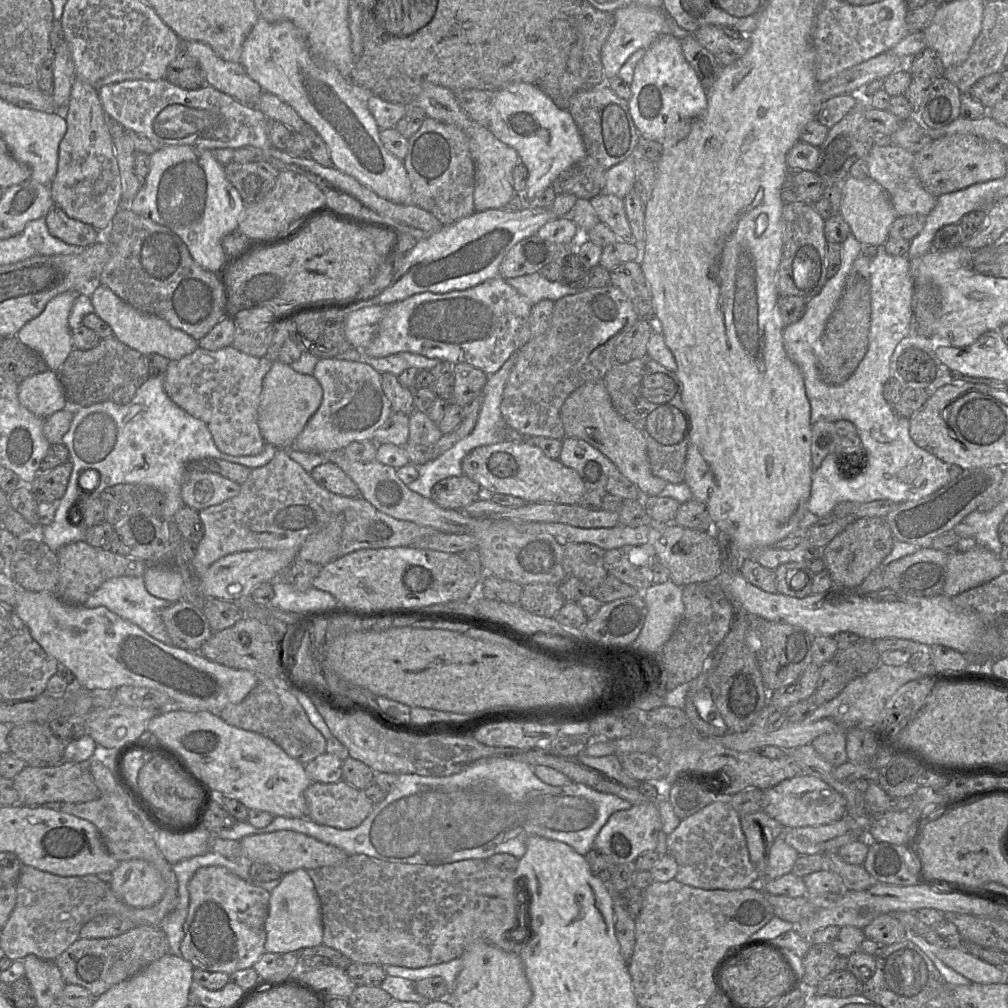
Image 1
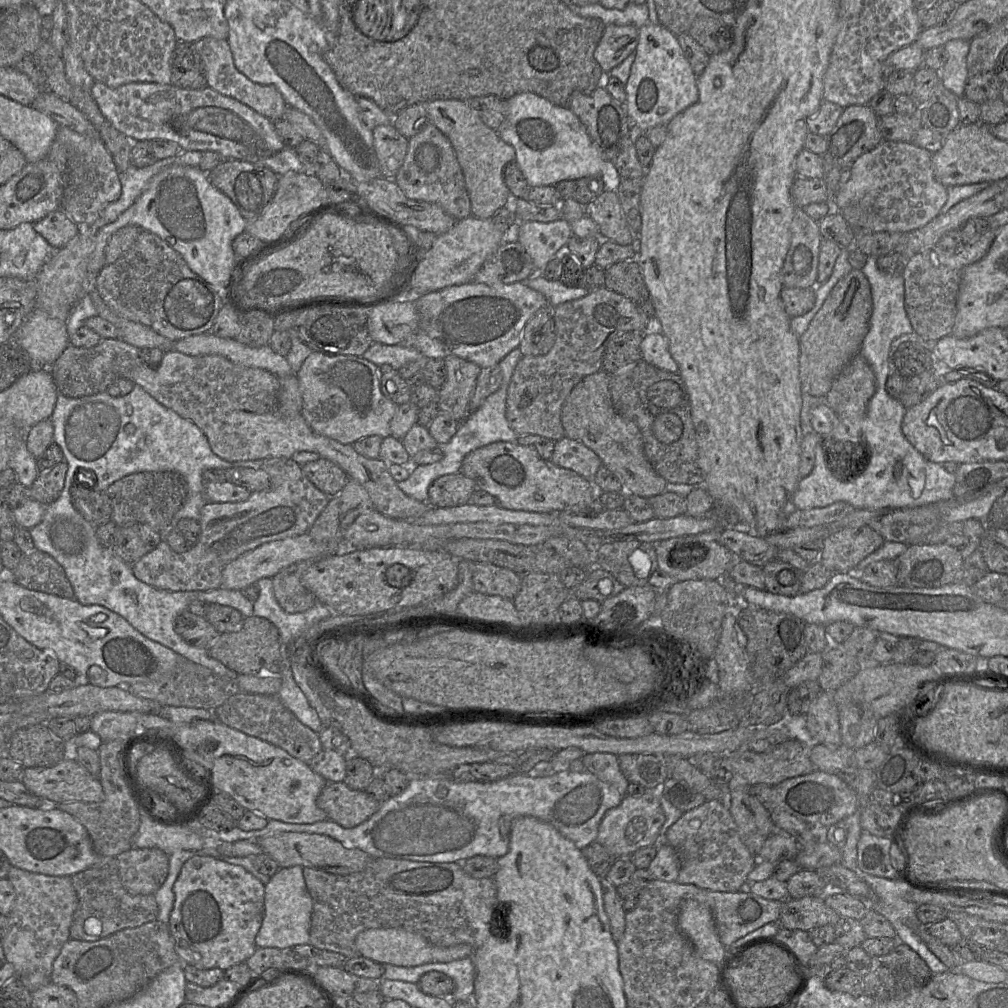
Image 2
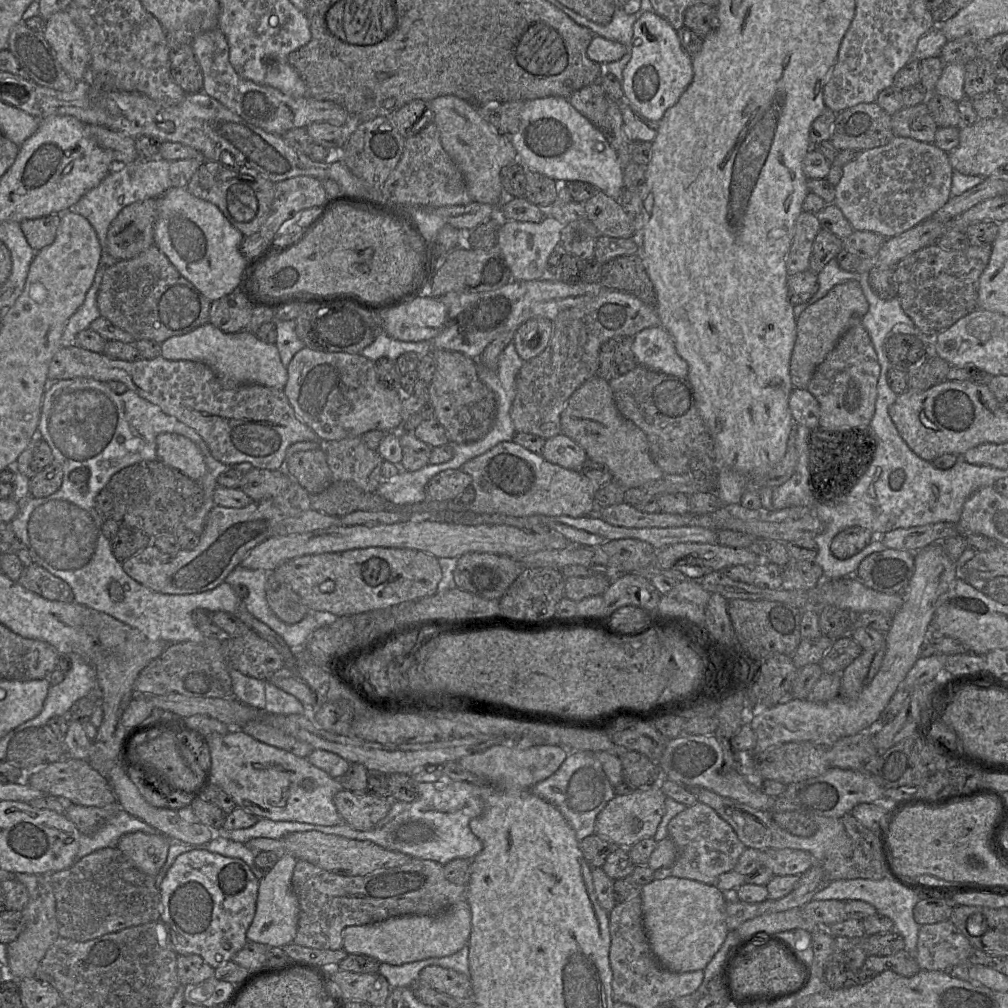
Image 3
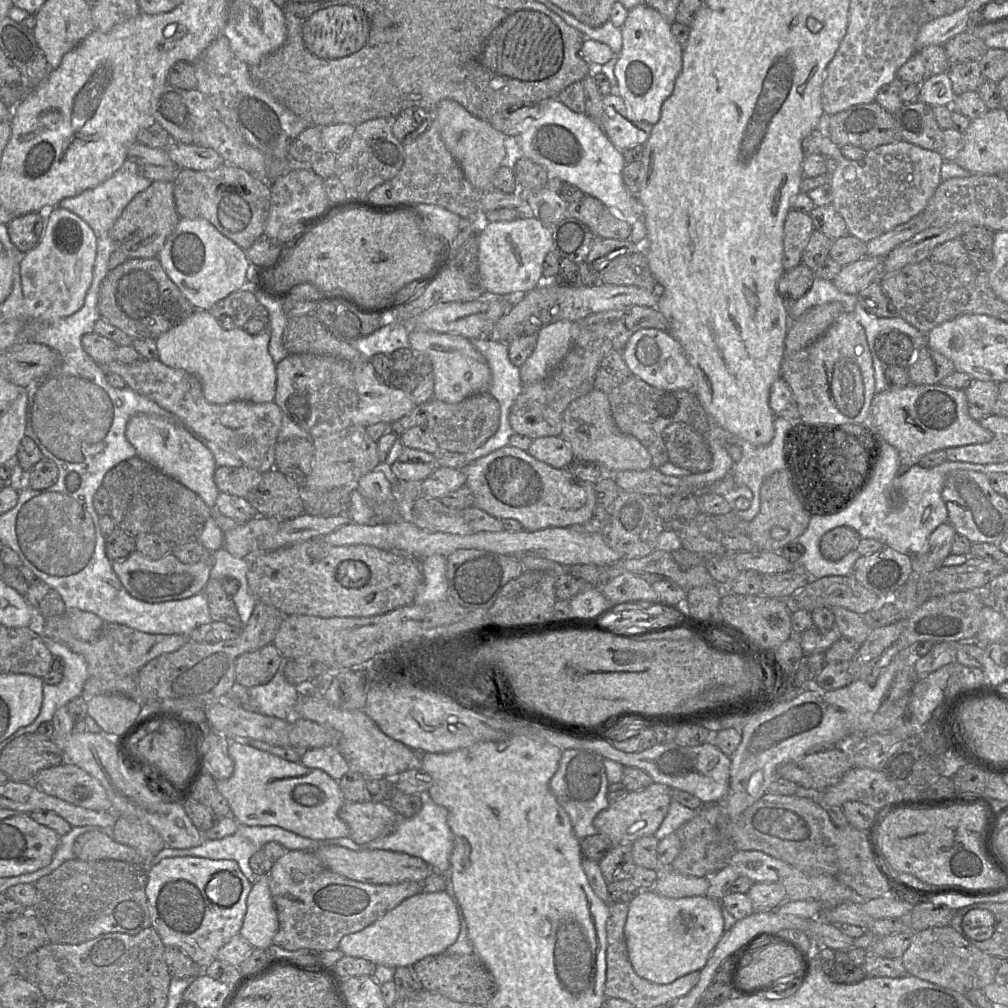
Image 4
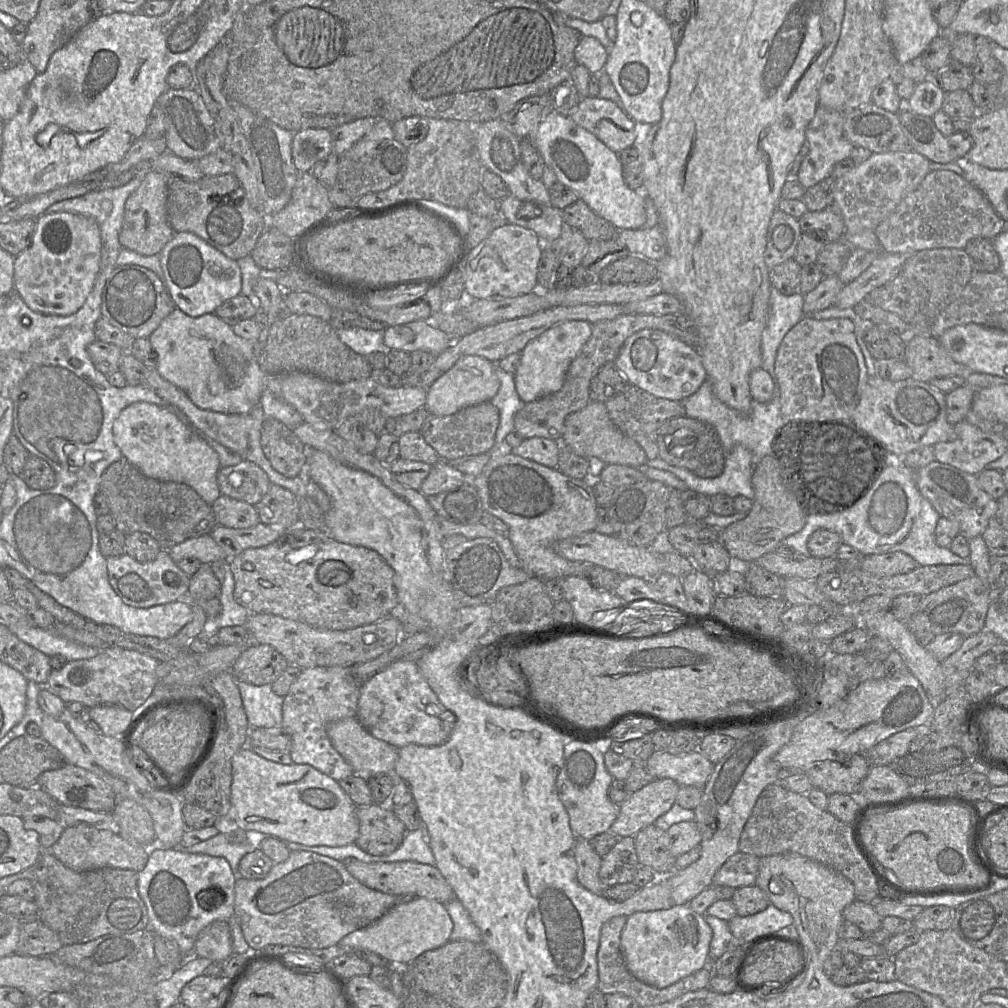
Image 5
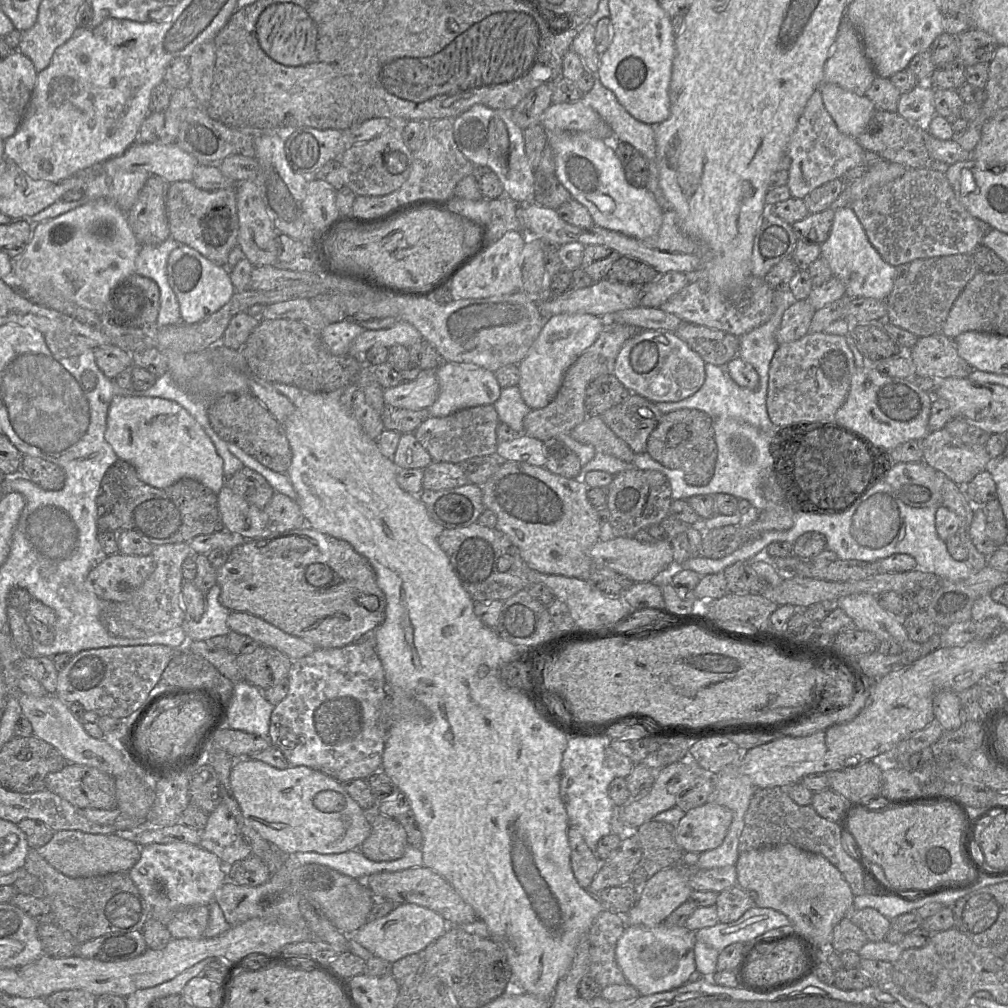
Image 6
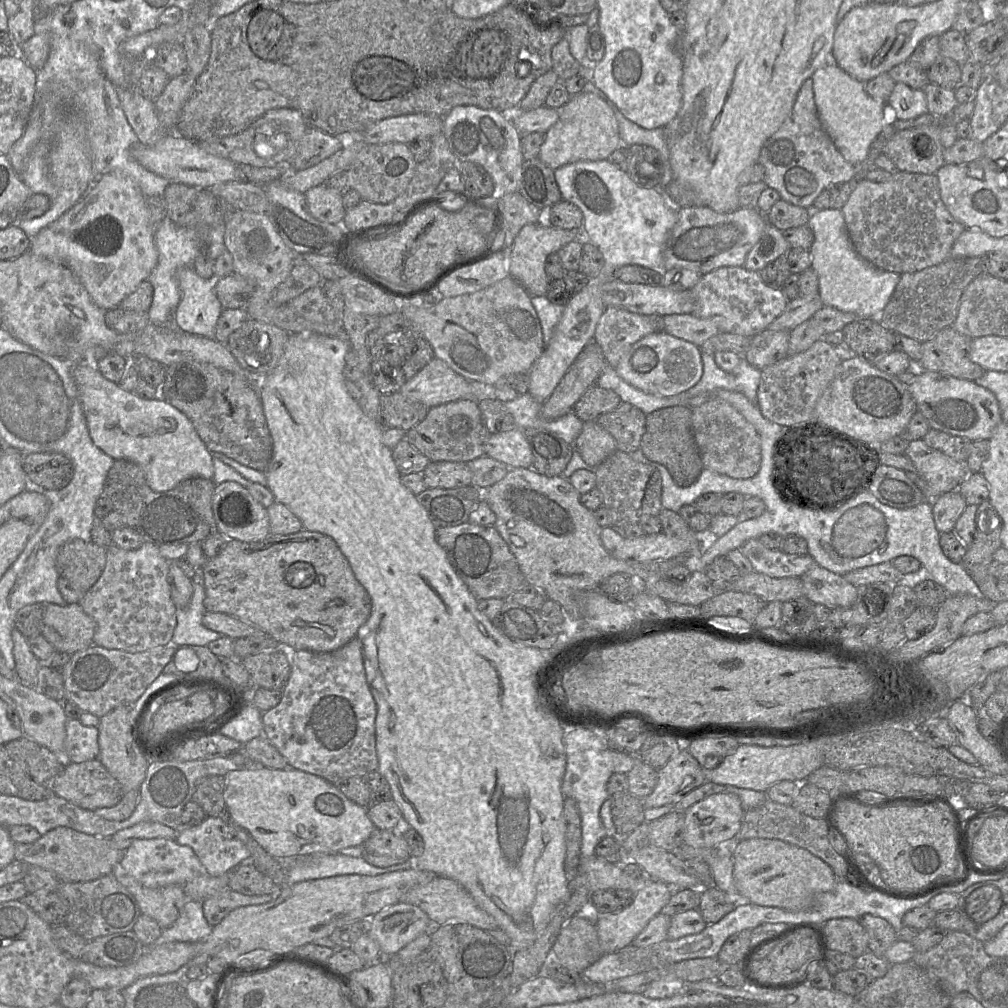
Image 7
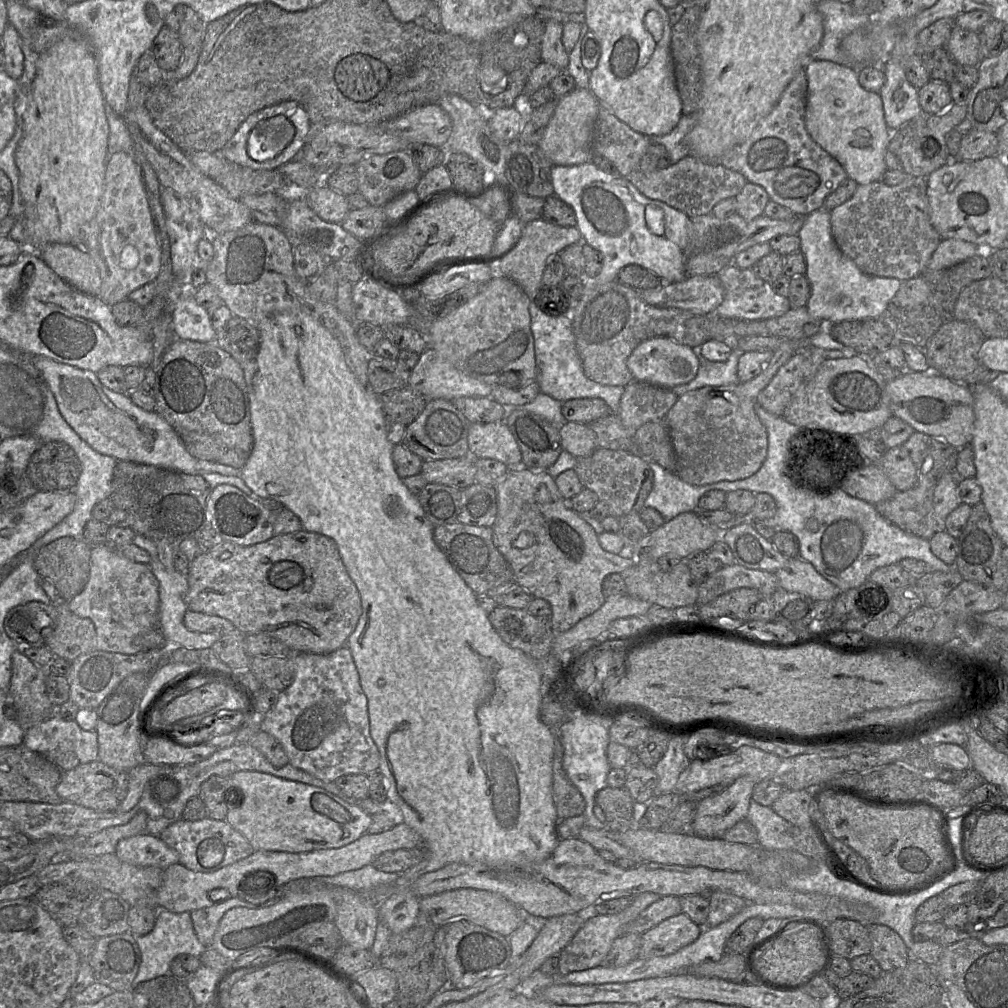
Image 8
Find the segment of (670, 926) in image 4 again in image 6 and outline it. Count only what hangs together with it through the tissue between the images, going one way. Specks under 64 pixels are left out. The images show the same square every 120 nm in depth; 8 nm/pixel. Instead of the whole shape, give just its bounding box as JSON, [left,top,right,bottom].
[615,926,697,996]

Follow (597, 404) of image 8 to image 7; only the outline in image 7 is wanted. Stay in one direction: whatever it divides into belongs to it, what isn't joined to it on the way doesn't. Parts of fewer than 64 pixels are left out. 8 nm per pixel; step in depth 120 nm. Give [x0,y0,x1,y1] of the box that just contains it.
[572,384,621,423]

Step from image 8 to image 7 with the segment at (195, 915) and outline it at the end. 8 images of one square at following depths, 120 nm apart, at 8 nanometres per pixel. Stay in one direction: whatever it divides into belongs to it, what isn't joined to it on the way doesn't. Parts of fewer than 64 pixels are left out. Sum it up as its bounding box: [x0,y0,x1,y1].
[203,887,280,927]

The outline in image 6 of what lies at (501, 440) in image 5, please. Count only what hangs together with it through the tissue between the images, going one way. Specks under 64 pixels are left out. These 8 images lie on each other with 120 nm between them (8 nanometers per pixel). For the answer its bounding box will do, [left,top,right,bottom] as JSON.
[493,386,531,434]

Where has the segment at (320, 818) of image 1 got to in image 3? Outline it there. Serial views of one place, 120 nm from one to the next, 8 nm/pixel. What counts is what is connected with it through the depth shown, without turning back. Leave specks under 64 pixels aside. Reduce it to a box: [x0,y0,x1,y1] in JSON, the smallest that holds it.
[333,789,391,831]

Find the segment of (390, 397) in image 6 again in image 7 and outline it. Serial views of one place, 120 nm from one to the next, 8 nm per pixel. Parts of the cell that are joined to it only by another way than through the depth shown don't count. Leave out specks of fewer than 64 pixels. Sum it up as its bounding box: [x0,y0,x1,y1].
[398,358,471,408]

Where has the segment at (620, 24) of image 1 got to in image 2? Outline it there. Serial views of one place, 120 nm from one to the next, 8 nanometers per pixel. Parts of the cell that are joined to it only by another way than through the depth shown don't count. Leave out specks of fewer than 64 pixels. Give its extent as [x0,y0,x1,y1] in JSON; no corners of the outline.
[594,24,639,72]

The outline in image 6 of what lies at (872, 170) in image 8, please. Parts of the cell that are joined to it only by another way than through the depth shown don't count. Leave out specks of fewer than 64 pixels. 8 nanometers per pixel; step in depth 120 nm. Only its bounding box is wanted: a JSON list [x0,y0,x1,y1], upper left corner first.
[819,82,876,139]

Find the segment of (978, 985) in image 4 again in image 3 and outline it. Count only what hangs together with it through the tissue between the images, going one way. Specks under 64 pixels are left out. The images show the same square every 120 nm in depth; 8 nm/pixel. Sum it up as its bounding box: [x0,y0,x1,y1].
[916,920,973,974]

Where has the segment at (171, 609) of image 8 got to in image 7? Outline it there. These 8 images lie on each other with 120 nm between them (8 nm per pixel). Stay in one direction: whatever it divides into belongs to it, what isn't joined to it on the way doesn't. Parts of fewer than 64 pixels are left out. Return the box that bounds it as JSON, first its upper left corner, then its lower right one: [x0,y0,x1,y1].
[171,582,223,646]

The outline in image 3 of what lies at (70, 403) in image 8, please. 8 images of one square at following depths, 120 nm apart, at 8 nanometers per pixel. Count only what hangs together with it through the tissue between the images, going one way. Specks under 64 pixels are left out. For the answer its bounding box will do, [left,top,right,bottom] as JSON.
[156,433,206,482]

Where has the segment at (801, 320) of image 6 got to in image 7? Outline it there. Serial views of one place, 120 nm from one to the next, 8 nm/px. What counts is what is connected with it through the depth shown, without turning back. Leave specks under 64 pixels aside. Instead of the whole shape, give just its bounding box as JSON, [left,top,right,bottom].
[742,329,788,370]

